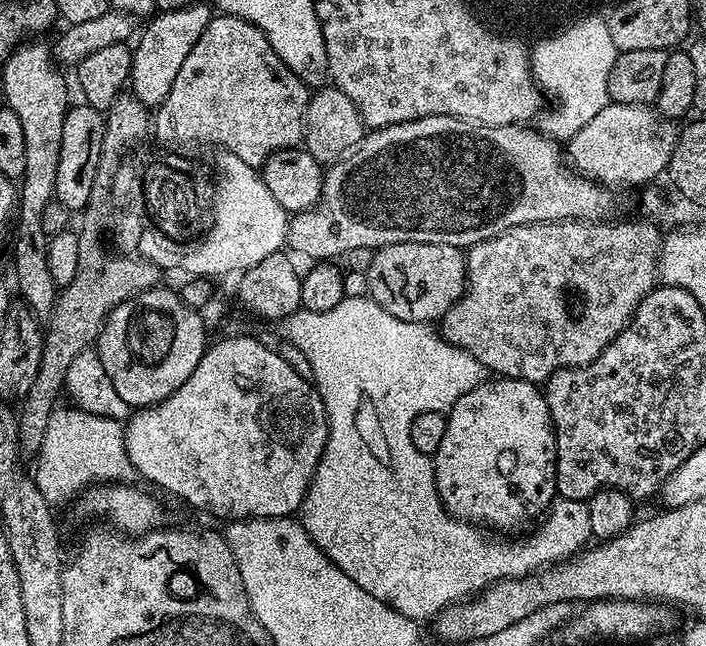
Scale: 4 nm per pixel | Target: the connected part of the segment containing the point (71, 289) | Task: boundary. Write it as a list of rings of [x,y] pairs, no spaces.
[[[88,220],[78,228],[78,271],[70,286],[59,289],[52,315],[43,329],[44,349],[38,378],[34,378],[34,386],[30,386],[28,395],[22,401],[24,409],[18,412],[20,451],[25,457],[35,457],[42,446],[46,424],[58,404],[56,399],[60,392],[62,396],[65,391],[70,362],[74,362],[74,358],[81,356],[89,346],[95,345],[106,318],[119,304],[161,283],[160,272],[152,265],[155,263],[139,259],[111,252],[100,237],[98,221]]]

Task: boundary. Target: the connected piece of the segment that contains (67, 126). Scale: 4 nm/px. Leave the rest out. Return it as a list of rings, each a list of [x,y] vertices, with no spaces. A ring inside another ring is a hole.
[[[83,102],[69,107],[62,122],[62,150],[58,150],[58,178],[54,178],[55,199],[66,206],[69,213],[76,214],[87,204],[93,203],[92,191],[96,183],[94,174],[98,174],[98,162],[102,154],[104,141],[105,113]]]

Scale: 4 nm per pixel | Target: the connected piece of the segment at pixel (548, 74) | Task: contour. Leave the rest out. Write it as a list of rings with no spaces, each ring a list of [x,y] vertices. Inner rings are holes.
[[[588,20],[570,32],[565,32],[559,40],[547,40],[537,49],[531,49],[532,79],[547,95],[549,92],[556,99],[565,137],[572,137],[579,128],[586,126],[586,122],[590,122],[590,118],[594,118],[594,114],[598,114],[598,110],[610,102],[608,79],[618,51],[606,30],[608,23],[608,20],[603,23],[600,20]]]

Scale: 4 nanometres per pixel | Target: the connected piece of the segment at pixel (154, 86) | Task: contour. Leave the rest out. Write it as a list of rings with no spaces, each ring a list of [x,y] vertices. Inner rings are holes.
[[[193,2],[190,6],[178,10],[157,11],[145,23],[149,24],[145,26],[140,41],[138,36],[132,48],[130,77],[131,95],[138,97],[145,108],[155,109],[166,98],[166,94],[170,94],[170,86],[174,86],[174,78],[178,78],[178,70],[182,70],[182,62],[186,62],[186,54],[194,50],[194,42],[202,38],[202,30],[206,30],[206,26],[212,21],[213,9],[207,3],[204,4]]]

